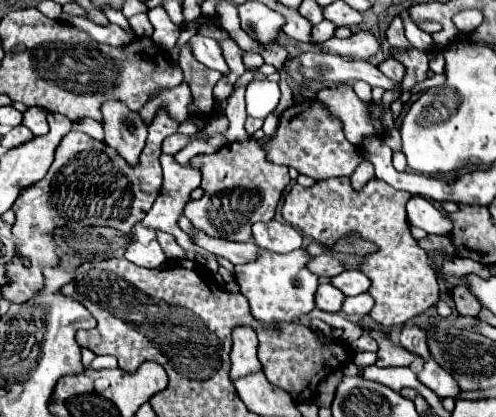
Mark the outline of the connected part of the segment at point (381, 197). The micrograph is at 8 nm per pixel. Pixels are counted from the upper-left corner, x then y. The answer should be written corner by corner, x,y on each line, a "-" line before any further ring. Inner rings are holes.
327,178
309,188
293,184
281,208
285,222
327,248
333,248
337,240
345,236
361,236
377,246
375,252
355,258
359,260
357,268
371,280
369,294
375,306
369,316
385,328
405,324
409,318
439,302
439,284
429,264
429,254
417,244
409,230
405,212
409,198
413,198
409,192
395,190
377,178
367,182
359,192
351,186
349,178

